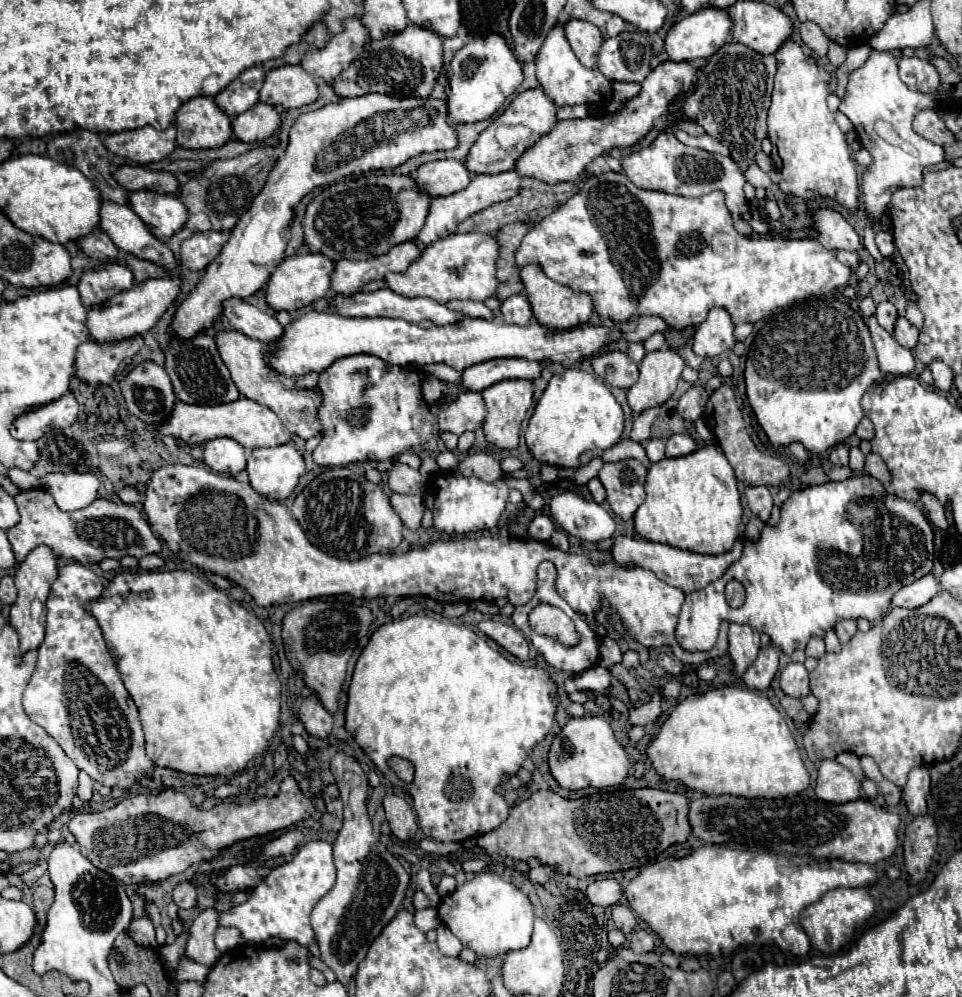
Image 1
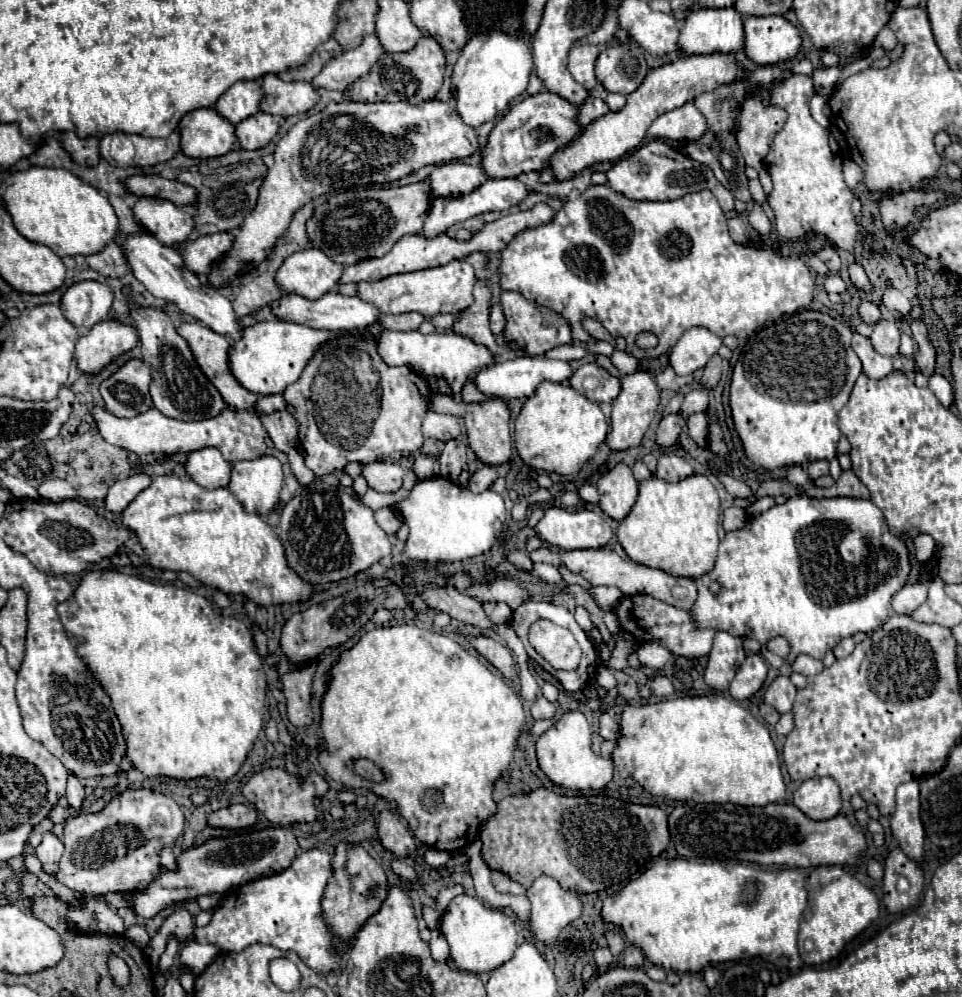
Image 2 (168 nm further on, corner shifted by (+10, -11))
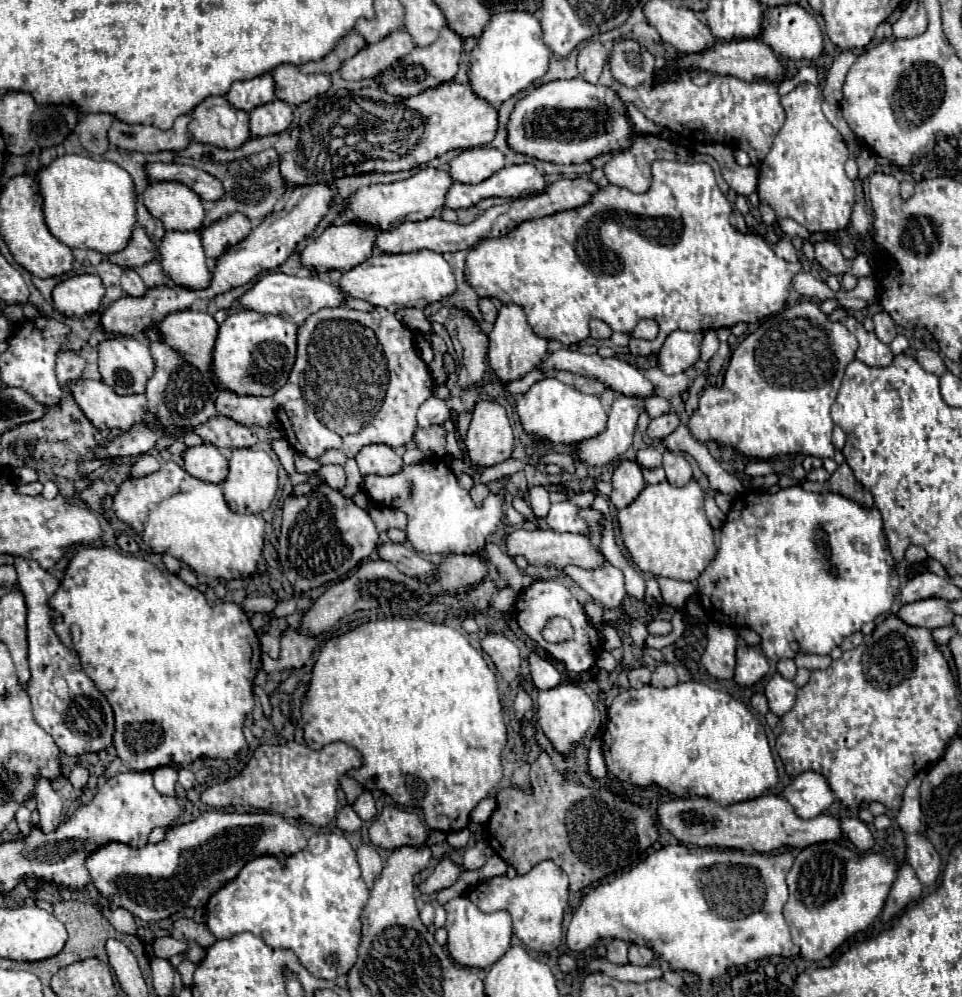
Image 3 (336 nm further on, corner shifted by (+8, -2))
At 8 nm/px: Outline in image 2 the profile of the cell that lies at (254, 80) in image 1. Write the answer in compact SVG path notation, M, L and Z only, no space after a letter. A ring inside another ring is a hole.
M237 81L219 97L213 109L237 125L259 111L261 97L263 91L257 81Z

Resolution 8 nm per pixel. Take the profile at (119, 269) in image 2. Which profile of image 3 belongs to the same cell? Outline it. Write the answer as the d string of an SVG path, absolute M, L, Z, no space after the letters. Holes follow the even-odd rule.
M137 226L133 230L133 238L129 242L129 246L117 254L111 254L109 260L119 264L119 266L127 266L127 268L137 268L137 266L143 266L147 262L153 262L155 258L159 256L159 250L157 250L157 244L147 236L145 228Z

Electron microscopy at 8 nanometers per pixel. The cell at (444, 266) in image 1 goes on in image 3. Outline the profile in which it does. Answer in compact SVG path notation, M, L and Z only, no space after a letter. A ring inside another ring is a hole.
M373 252L369 260L343 272L337 284L349 296L361 298L373 306L383 306L389 312L397 312L401 308L425 308L427 304L439 302L455 292L453 268L437 252Z

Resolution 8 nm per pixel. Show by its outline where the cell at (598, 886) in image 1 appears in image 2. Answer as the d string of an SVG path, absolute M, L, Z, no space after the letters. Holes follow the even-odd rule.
M545 875L527 889L527 897L531 901L531 917L525 925L543 943L553 943L565 925L583 915L581 895L561 889L555 879Z

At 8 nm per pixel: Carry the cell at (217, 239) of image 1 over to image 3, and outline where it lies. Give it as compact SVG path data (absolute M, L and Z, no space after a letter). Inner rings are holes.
M235 212L213 222L201 232L203 248L209 258L219 258L227 248L239 244L251 232L251 222L247 216Z

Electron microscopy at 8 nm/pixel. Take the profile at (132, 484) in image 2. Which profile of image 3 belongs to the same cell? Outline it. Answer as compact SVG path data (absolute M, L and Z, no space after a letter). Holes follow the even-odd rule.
M143 454L143 456L139 456L139 458L137 458L137 462L133 464L133 468L131 468L131 474L129 474L129 476L139 478L139 476L153 474L153 472L157 472L157 470L159 470L159 462L157 462L157 458L153 458L151 454Z

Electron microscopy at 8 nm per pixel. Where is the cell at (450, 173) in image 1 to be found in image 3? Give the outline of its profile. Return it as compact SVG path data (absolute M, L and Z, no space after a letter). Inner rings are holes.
M477 146L463 150L459 156L451 160L449 174L453 180L463 184L479 184L501 170L505 164L505 156L497 148Z

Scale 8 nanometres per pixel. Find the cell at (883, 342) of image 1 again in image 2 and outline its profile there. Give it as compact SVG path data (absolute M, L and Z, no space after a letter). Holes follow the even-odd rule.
M853 333L853 343L851 345L853 345L853 351L859 355L859 359L863 363L863 373L869 379L883 379L883 377L887 377L889 373L895 371L891 357L879 355L873 349L869 337L863 337L861 333Z

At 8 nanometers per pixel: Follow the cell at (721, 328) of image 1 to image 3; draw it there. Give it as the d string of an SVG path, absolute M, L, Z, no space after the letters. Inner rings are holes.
M677 330L677 332L669 334L657 354L659 368L665 374L685 372L687 368L691 368L699 360L701 340L703 340L701 332Z

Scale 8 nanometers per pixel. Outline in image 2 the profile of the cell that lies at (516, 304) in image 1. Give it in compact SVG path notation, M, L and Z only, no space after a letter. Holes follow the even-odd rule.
M493 305L491 307L491 331L497 335L497 333L503 333L505 331L505 315L503 315L503 309L501 305Z

